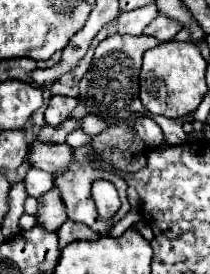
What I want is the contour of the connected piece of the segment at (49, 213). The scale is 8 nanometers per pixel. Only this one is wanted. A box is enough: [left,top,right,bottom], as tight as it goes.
[35,188,67,230]

